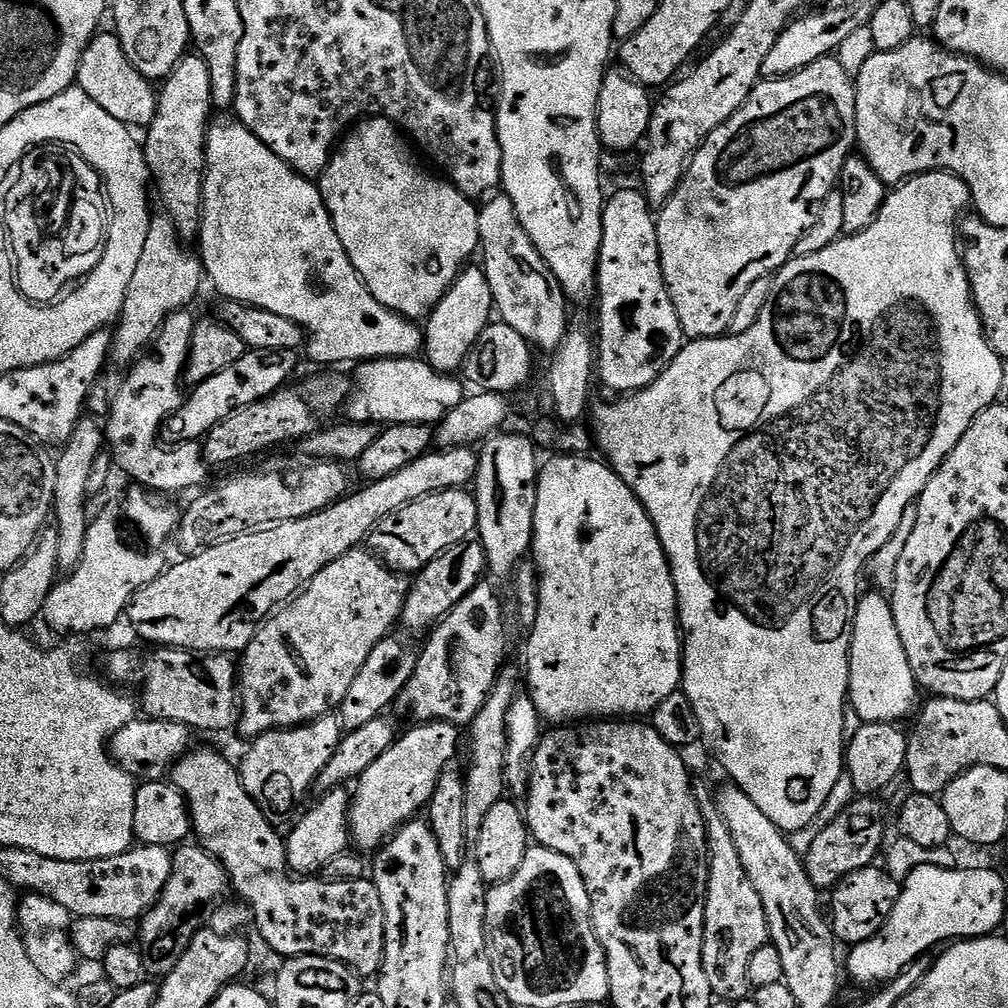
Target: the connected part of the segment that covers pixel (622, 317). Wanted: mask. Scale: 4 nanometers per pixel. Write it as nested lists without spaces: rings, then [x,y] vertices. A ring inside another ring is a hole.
[[[624,188],[607,197],[604,202],[602,214],[602,246],[600,247],[600,267],[597,269],[598,301],[600,300],[600,336],[598,334],[598,380],[612,391],[612,394],[635,394],[642,388],[649,388],[658,377],[674,362],[674,358],[680,353],[686,343],[686,337],[682,326],[678,322],[678,310],[674,310],[674,302],[668,293],[668,287],[662,274],[662,262],[660,261],[660,247],[658,246],[658,230],[656,229],[657,213],[649,204],[643,191],[635,192],[632,188]]]

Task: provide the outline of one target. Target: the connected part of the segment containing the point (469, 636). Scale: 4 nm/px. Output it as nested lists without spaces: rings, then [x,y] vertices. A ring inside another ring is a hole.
[[[487,582],[477,584],[474,590],[470,590],[470,594],[466,594],[466,598],[462,598],[462,602],[458,602],[458,606],[454,606],[454,610],[448,613],[448,615],[432,629],[430,635],[427,637],[427,640],[428,645],[426,645],[424,649],[422,647],[419,649],[416,669],[410,678],[410,682],[406,682],[406,686],[400,691],[400,699],[398,701],[399,707],[404,707],[405,710],[413,716],[413,721],[416,722],[445,720],[448,724],[454,724],[457,726],[471,725],[472,719],[478,714],[478,710],[482,710],[482,706],[486,702],[486,698],[494,686],[496,677],[500,674],[502,662],[504,662],[500,660],[504,660],[508,656],[508,620],[504,617],[504,604],[500,601],[499,594],[496,593],[495,590],[487,584]]]

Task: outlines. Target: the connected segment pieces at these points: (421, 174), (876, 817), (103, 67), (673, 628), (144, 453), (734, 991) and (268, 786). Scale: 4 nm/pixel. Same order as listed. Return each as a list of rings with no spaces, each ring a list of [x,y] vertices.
[[[383,116],[361,119],[333,151],[319,177],[318,187],[332,216],[334,230],[370,294],[374,294],[374,298],[378,298],[378,302],[391,312],[420,322],[447,294],[462,269],[471,261],[468,259],[477,255],[480,209],[451,180],[439,180],[426,169],[411,164],[412,152],[407,143],[409,141],[402,135],[401,129],[391,120],[385,120]]]
[[[876,798],[853,800],[849,808],[842,810],[842,814],[838,814],[838,818],[834,818],[834,822],[830,822],[830,826],[826,826],[826,830],[822,830],[818,838],[814,838],[814,846],[810,846],[810,850],[802,859],[810,882],[816,889],[835,888],[850,874],[869,867],[875,861],[872,859],[876,855],[881,855],[880,848],[886,816],[884,816],[883,806],[878,801],[879,799]]]
[[[101,30],[93,36],[80,59],[76,84],[90,94],[90,98],[94,98],[94,102],[98,102],[98,106],[110,114],[110,118],[118,118],[118,122],[129,126],[147,126],[156,117],[157,89],[153,81],[147,80],[132,65],[130,58],[126,58],[126,50],[122,50],[115,31]]]
[[[556,454],[551,457],[553,460],[546,463],[540,469],[540,478],[536,482],[536,513],[534,514],[534,530],[536,533],[532,535],[531,559],[538,571],[538,599],[536,602],[536,619],[531,621],[530,628],[532,633],[528,636],[528,676],[526,672],[526,684],[530,689],[530,695],[536,709],[545,721],[553,720],[551,723],[556,726],[564,726],[569,722],[592,722],[597,718],[644,718],[654,711],[659,704],[666,702],[666,698],[670,698],[670,694],[681,691],[682,681],[684,679],[684,642],[682,639],[682,629],[680,627],[680,602],[676,597],[676,587],[674,586],[674,578],[672,577],[672,565],[668,562],[668,556],[664,553],[664,547],[658,534],[656,527],[650,517],[648,511],[642,506],[642,502],[630,490],[630,486],[626,486],[626,482],[622,482],[622,478],[614,469],[611,468],[603,459],[591,460],[593,457],[588,454]]]
[[[181,310],[179,312],[172,313],[171,316],[166,318],[166,322],[161,326],[160,333],[156,335],[154,341],[154,349],[156,348],[156,353],[154,353],[153,356],[151,356],[151,354],[145,355],[143,358],[137,360],[135,364],[131,365],[130,371],[127,373],[129,376],[125,378],[124,385],[121,386],[120,393],[117,394],[116,401],[114,401],[112,404],[112,413],[110,413],[109,416],[106,416],[106,440],[110,445],[110,452],[112,448],[113,454],[116,455],[117,466],[120,467],[126,475],[133,476],[133,478],[136,479],[133,481],[135,481],[139,487],[145,490],[151,490],[156,494],[168,494],[164,492],[184,492],[187,490],[187,488],[196,488],[200,483],[203,482],[204,479],[207,478],[208,471],[210,471],[210,465],[208,461],[204,459],[204,453],[199,443],[177,444],[175,446],[161,446],[158,443],[160,425],[163,424],[165,416],[177,412],[180,409],[180,405],[182,403],[182,392],[180,396],[180,380],[182,384],[182,377],[185,375],[186,365],[188,362],[188,351],[192,345],[192,335],[194,334],[194,326],[196,325],[197,321],[197,317],[195,315],[191,316],[190,313],[191,311]]]
[[[716,810],[705,811],[704,823],[708,826],[708,889],[702,946],[704,969],[716,1000],[739,1002],[750,992],[748,971],[754,954],[769,943],[768,919],[762,898],[758,898],[758,890],[754,890],[746,866],[742,866],[730,826]]]
[[[329,714],[311,720],[309,724],[300,724],[296,728],[275,728],[272,732],[255,737],[249,743],[252,745],[249,746],[244,761],[239,761],[238,764],[240,781],[242,786],[246,786],[246,794],[250,794],[250,798],[254,798],[254,802],[258,802],[258,806],[268,813],[269,817],[290,815],[307,798],[308,791],[313,791],[318,774],[322,774],[326,762],[334,758],[334,750],[338,750],[345,731],[345,721],[339,715]]]

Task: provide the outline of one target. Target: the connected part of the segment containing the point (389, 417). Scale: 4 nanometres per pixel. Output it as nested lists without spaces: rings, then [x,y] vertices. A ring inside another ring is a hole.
[[[403,356],[393,360],[366,360],[356,372],[346,401],[347,419],[357,422],[389,424],[426,424],[435,426],[462,402],[465,385],[455,375],[439,372],[424,358]],[[456,379],[458,381],[456,381]]]

